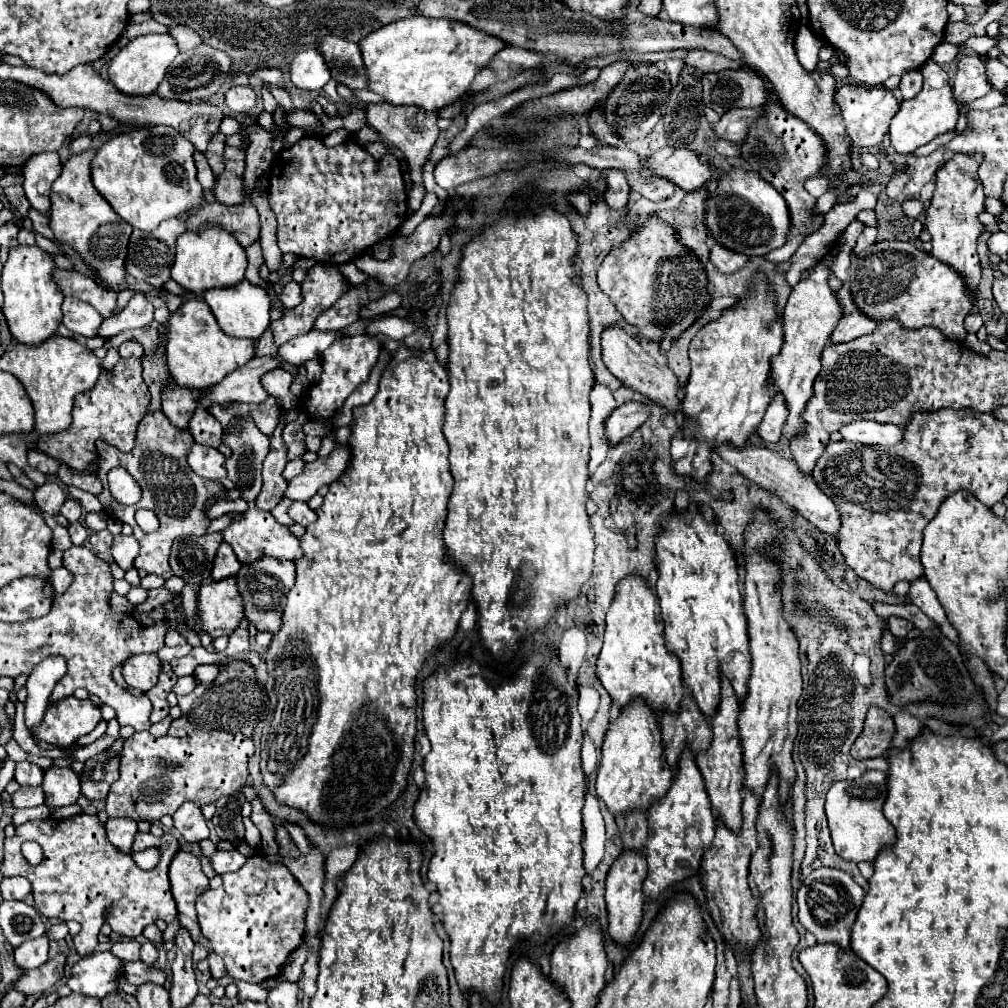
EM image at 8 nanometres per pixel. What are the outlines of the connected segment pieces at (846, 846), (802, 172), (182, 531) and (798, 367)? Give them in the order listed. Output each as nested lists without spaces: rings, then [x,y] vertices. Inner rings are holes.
[[[866,771],[858,779],[836,781],[828,789],[826,793],[828,827],[830,827],[834,849],[844,861],[872,863],[884,845],[894,843],[896,831],[882,813],[884,799],[886,799],[886,773],[882,771]]]
[[[768,103],[768,113],[758,123],[754,123],[754,129],[748,133],[746,141],[742,143],[742,157],[748,161],[768,183],[774,185],[776,191],[782,193],[782,197],[788,203],[790,215],[792,215],[792,231],[790,237],[800,233],[812,233],[820,227],[822,217],[812,215],[812,207],[816,199],[804,191],[804,181],[812,175],[818,175],[818,169],[822,169],[822,141],[802,125],[802,121],[794,121],[794,117],[786,117],[778,109],[778,105]]]
[[[150,411],[148,415],[142,417],[142,421],[138,425],[138,435],[136,435],[136,447],[130,453],[122,453],[122,457],[118,457],[118,449],[108,445],[106,441],[102,441],[102,439],[96,441],[96,451],[102,459],[100,461],[100,481],[104,483],[104,491],[98,495],[98,499],[104,507],[104,511],[112,519],[118,519],[122,523],[132,525],[134,537],[140,543],[140,553],[134,561],[134,567],[144,569],[148,573],[154,573],[162,579],[172,577],[168,557],[170,557],[170,547],[172,547],[174,539],[180,535],[204,535],[206,527],[208,527],[208,519],[206,519],[202,507],[210,497],[214,497],[216,493],[220,493],[224,489],[222,485],[216,485],[216,483],[212,485],[210,481],[198,477],[188,467],[186,453],[192,443],[194,443],[194,439],[190,437],[190,431],[172,425],[162,411]],[[116,465],[124,467],[142,489],[142,499],[134,505],[134,509],[152,509],[158,515],[160,529],[156,533],[140,531],[140,527],[134,521],[134,513],[128,513],[130,507],[120,505],[110,495],[110,489],[106,485],[106,475]]]
[[[818,263],[812,273],[808,273],[790,293],[788,303],[782,313],[784,321],[784,345],[780,355],[772,359],[772,393],[784,393],[788,401],[788,419],[784,425],[784,439],[790,433],[798,433],[802,429],[800,413],[806,401],[812,397],[812,383],[820,373],[820,353],[830,343],[830,333],[838,325],[842,317],[842,305],[838,301],[838,291],[834,291],[828,283],[832,271],[828,263]]]

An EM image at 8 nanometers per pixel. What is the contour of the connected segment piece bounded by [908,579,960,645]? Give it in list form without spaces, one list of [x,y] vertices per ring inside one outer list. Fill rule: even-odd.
[[[918,579],[918,581],[912,583],[912,589],[910,589],[908,597],[910,597],[910,601],[916,603],[926,615],[930,615],[936,623],[940,623],[941,631],[948,639],[956,645],[959,645],[960,641],[957,631],[949,622],[946,613],[944,613],[944,609],[942,609],[942,605],[940,605],[940,601],[938,601],[938,597],[936,597],[934,591],[932,591],[932,587],[930,587],[924,579]]]

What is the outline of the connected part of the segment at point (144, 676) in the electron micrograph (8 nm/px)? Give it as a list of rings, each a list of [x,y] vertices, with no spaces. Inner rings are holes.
[[[156,653],[152,655],[134,655],[130,657],[124,667],[122,667],[122,675],[124,681],[130,687],[136,687],[140,691],[150,691],[156,681],[158,681],[158,673],[160,673],[160,659]]]

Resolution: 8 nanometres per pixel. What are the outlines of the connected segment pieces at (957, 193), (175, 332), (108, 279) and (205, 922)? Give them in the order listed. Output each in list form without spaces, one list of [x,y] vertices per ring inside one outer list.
[[[954,153],[954,157],[936,171],[936,189],[924,219],[924,227],[932,235],[932,255],[962,273],[972,289],[976,289],[980,281],[980,259],[976,243],[984,235],[984,225],[978,219],[978,215],[984,211],[984,191],[976,173],[980,165],[982,153]]]
[[[190,299],[178,307],[168,319],[166,333],[166,365],[172,381],[182,389],[208,389],[220,383],[228,373],[254,357],[254,341],[238,341],[226,337],[202,299]]]
[[[94,149],[84,151],[80,155],[72,155],[60,177],[54,181],[50,191],[50,229],[56,239],[62,239],[70,249],[74,249],[80,259],[92,267],[96,275],[96,283],[106,287],[122,287],[126,283],[126,255],[128,255],[128,239],[132,235],[132,227],[116,215],[116,211],[100,197],[90,181],[90,161],[94,157]]]
[[[256,849],[242,869],[222,875],[222,887],[214,891],[204,891],[198,897],[196,911],[202,935],[224,959],[228,975],[236,981],[260,983],[264,979],[276,977],[286,957],[290,957],[290,953],[302,943],[302,913],[306,911],[306,901],[306,891],[302,889],[302,885],[298,885],[298,881],[294,881],[290,869],[282,863],[270,863],[266,859],[266,853],[262,849]]]

